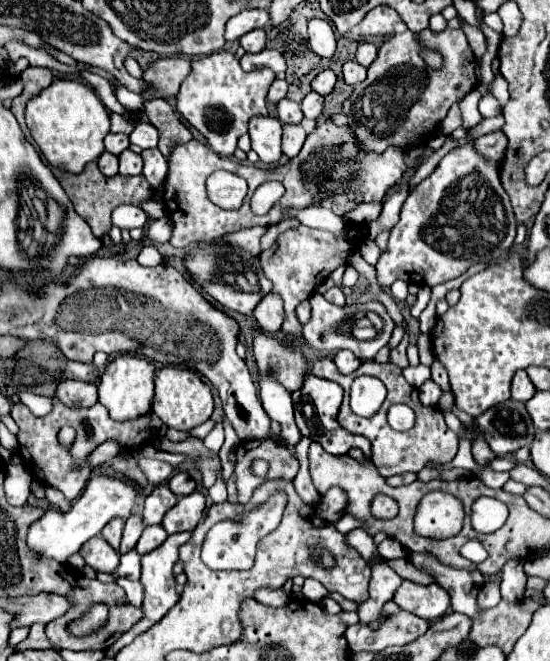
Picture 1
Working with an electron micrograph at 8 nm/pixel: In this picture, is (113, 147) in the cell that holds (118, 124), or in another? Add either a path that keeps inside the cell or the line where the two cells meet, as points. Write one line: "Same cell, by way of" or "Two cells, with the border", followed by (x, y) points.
Two cells, with the border (110, 132), (124, 133), (129, 136)

